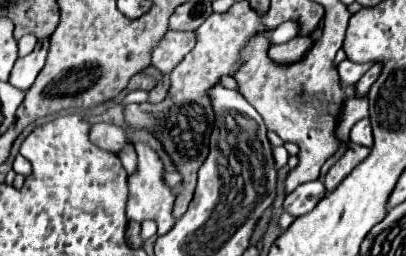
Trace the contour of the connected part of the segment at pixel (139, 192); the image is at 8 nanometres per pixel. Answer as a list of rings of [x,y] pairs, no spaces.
[[[136,142],[134,146],[138,152],[138,172],[134,176],[130,176],[128,220],[137,222],[141,219],[154,220],[158,224],[158,236],[162,236],[162,234],[170,232],[170,228],[176,222],[172,216],[172,206],[174,206],[176,194],[164,182],[164,164],[162,164],[158,152],[154,148],[150,148],[148,144],[142,144],[142,142]]]

